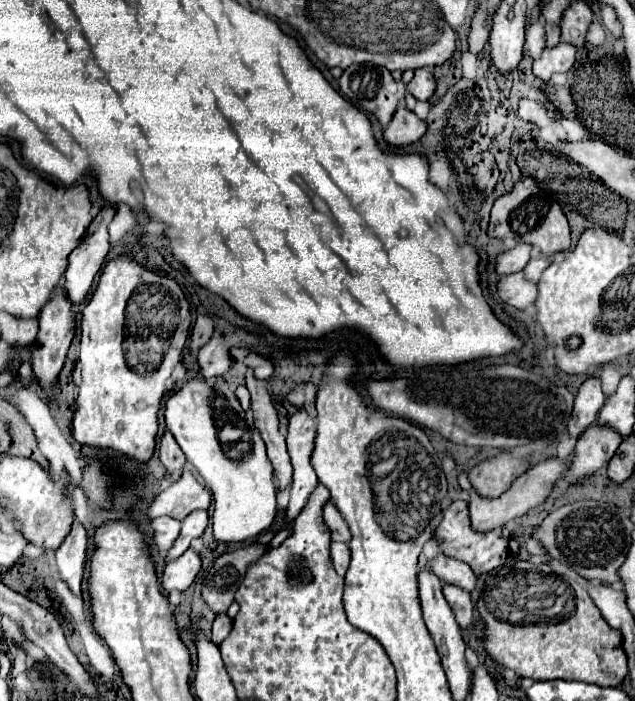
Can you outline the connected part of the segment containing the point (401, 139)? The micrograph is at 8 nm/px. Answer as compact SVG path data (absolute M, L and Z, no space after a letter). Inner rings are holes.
M401 105L393 115L393 121L385 129L385 139L391 145L409 145L419 141L425 131L427 131L427 123L421 121L405 105Z

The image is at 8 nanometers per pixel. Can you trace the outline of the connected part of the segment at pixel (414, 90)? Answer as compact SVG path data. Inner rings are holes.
M415 69L415 77L409 83L411 95L415 95L419 101L427 101L431 99L435 89L437 89L437 83L435 83L433 73L429 73L427 69Z

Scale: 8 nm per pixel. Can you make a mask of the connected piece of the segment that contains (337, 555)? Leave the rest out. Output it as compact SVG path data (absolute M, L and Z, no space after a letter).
M331 541L331 559L333 559L333 565L335 565L335 571L339 575L345 575L347 567L349 567L349 547L347 543L337 543L337 541Z

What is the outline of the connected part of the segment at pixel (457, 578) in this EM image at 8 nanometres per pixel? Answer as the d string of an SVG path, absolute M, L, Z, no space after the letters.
M439 553L429 561L429 567L445 583L457 585L465 591L471 591L475 587L477 577L471 571L471 567L467 567L463 561L457 561L457 559L451 559L451 557Z

